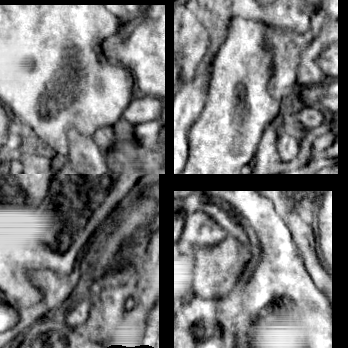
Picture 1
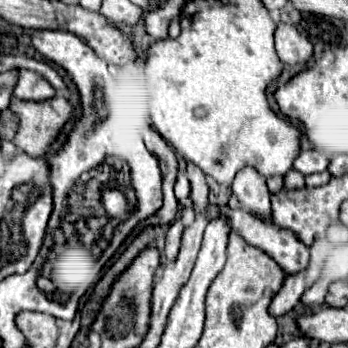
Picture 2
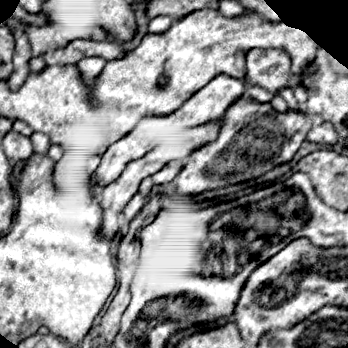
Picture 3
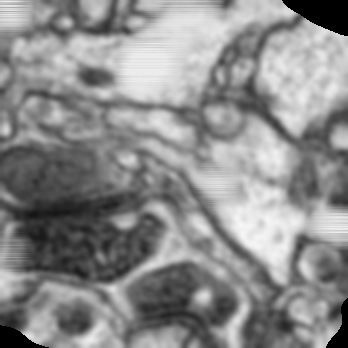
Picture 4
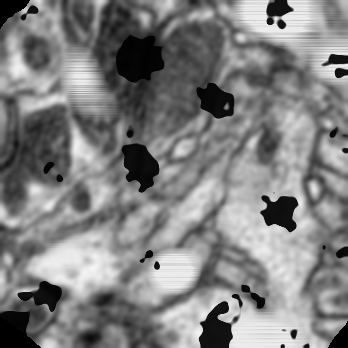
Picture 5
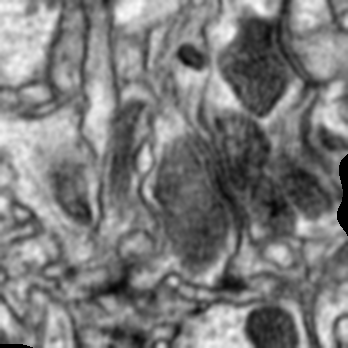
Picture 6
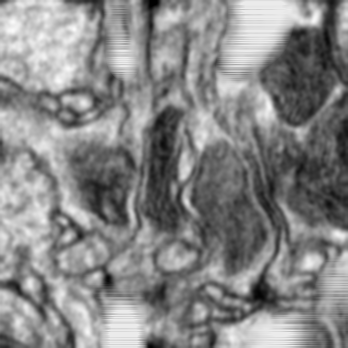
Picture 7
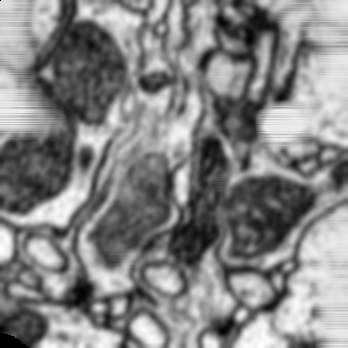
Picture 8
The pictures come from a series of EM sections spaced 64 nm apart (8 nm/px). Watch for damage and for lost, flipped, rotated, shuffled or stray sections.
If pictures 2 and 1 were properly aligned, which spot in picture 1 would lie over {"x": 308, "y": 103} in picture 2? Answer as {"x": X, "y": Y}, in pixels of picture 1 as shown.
{"x": 135, "y": 54}

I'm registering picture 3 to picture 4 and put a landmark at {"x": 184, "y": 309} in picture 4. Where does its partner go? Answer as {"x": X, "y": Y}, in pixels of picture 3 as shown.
{"x": 181, "y": 336}

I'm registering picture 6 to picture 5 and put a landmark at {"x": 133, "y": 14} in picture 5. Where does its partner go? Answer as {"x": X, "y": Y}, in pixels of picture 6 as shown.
{"x": 268, "y": 231}

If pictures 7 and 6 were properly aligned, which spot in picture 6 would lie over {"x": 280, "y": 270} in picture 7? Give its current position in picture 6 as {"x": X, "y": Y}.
{"x": 243, "y": 260}

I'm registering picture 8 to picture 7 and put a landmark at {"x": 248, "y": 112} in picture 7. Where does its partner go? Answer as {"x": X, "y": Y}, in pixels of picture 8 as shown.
{"x": 133, "y": 120}

